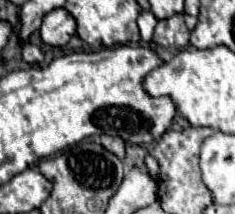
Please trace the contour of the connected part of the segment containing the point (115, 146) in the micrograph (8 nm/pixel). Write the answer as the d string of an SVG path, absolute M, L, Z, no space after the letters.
M103 135L101 143L105 149L109 149L111 153L115 153L119 159L125 159L125 141L121 137L111 137L111 135Z

